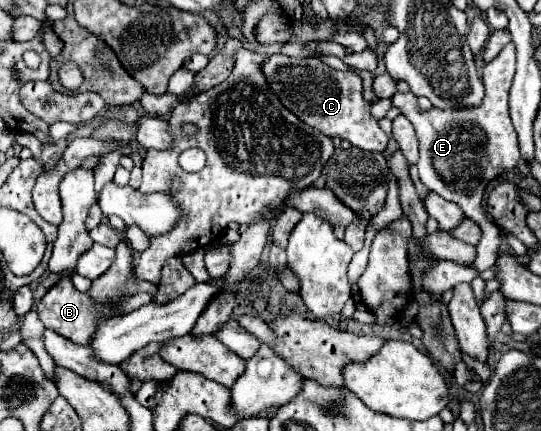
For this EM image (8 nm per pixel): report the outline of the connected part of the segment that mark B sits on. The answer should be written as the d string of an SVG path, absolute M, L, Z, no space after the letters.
M65 274L51 290L47 290L47 294L39 300L39 304L35 306L37 314L39 314L39 320L45 324L45 328L51 328L53 332L69 338L71 342L77 342L77 344L87 344L91 334L95 332L95 304L93 300L79 292L73 282L71 282L71 276Z

